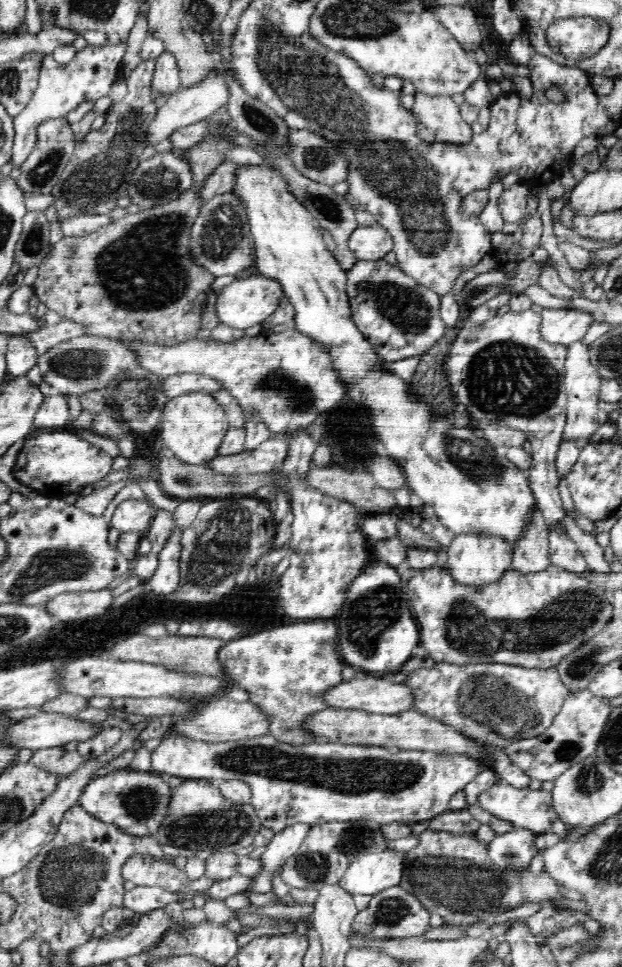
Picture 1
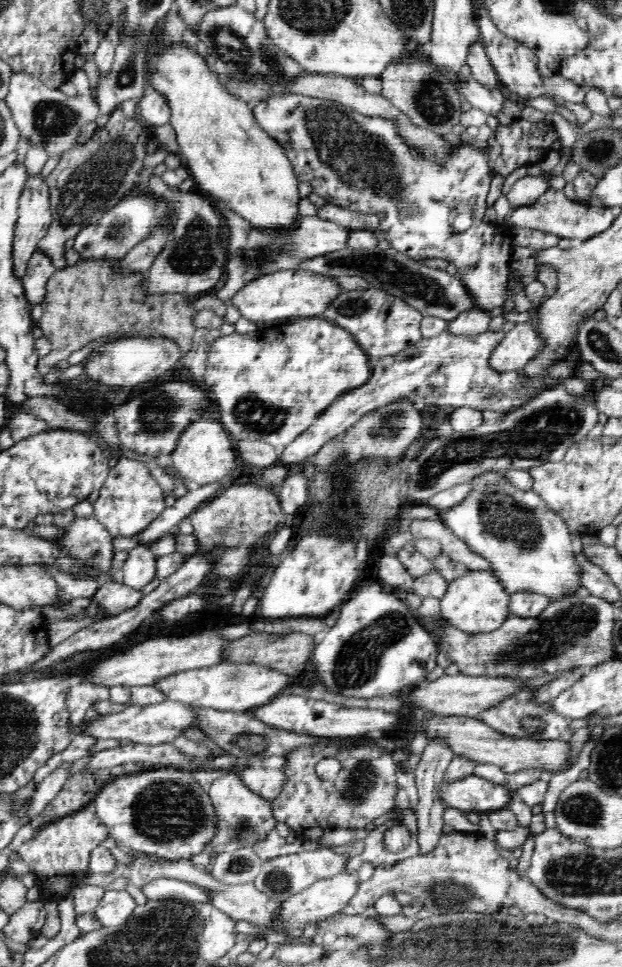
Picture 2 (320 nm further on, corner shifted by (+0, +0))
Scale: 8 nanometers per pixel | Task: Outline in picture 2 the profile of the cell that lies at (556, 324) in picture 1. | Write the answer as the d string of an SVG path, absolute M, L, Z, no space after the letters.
M516 323L492 350L490 368L496 372L521 370L542 347L533 323Z

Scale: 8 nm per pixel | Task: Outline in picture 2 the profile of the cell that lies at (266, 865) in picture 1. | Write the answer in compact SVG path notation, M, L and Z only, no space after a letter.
M158 876L152 879L152 882L142 886L142 894L147 900L158 899L182 899L192 902L211 902L210 893L192 885L190 883L168 878L167 876Z

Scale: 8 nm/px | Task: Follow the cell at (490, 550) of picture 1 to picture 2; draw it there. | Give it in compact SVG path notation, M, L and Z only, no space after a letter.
M468 569L460 578L448 583L440 602L441 616L448 624L468 635L490 633L502 627L509 616L509 601L509 594L491 570Z

